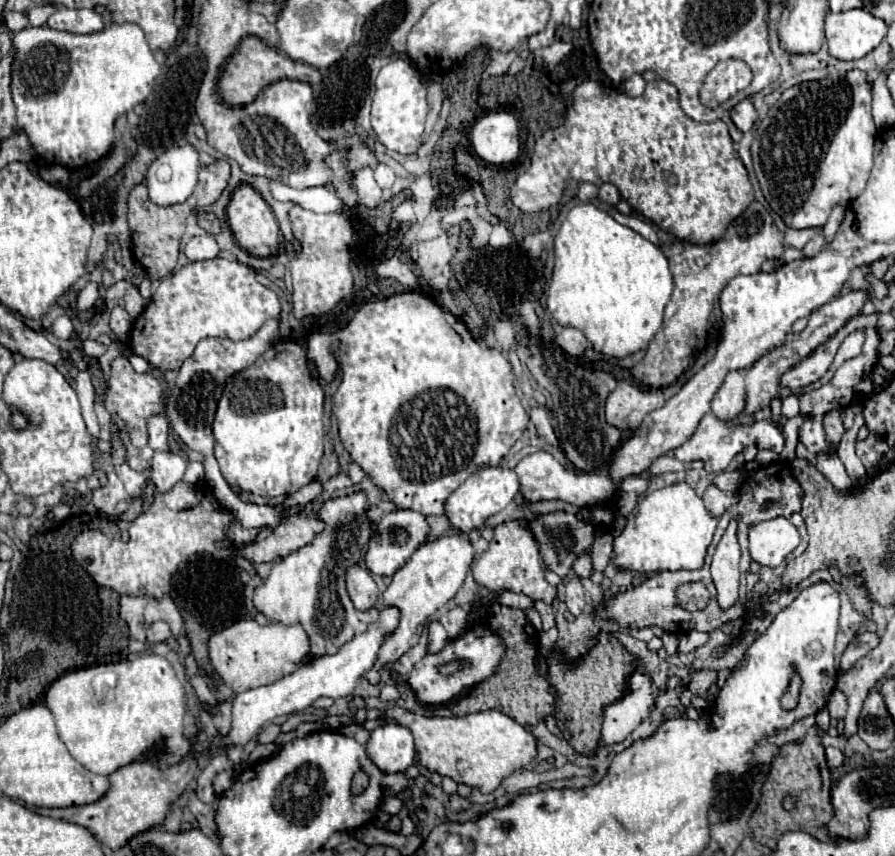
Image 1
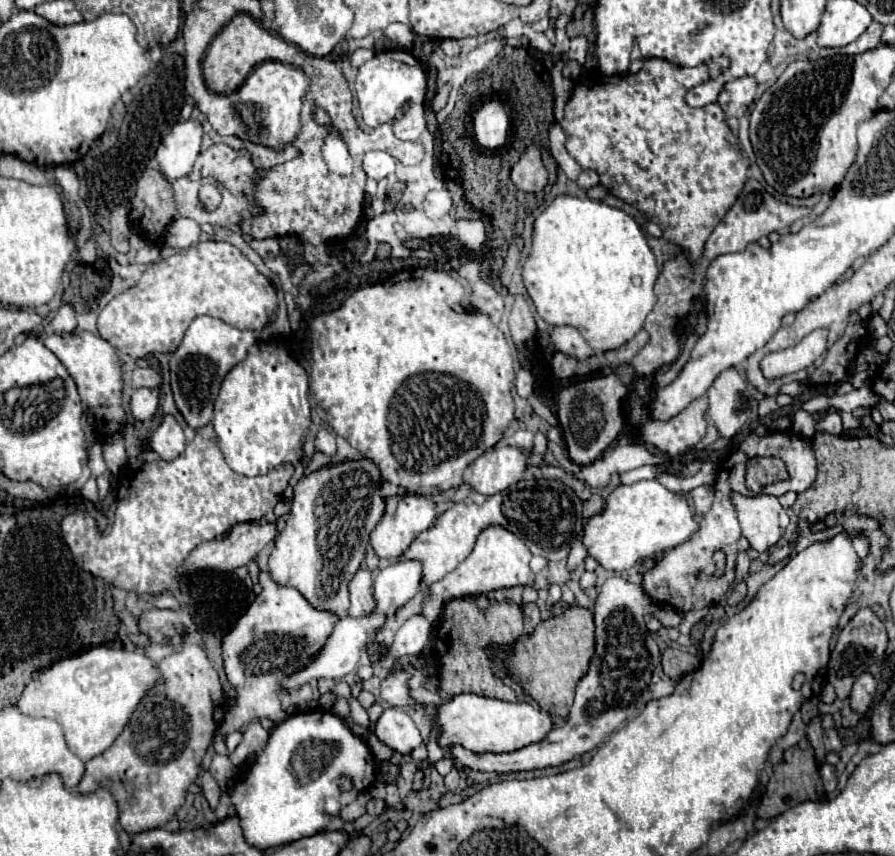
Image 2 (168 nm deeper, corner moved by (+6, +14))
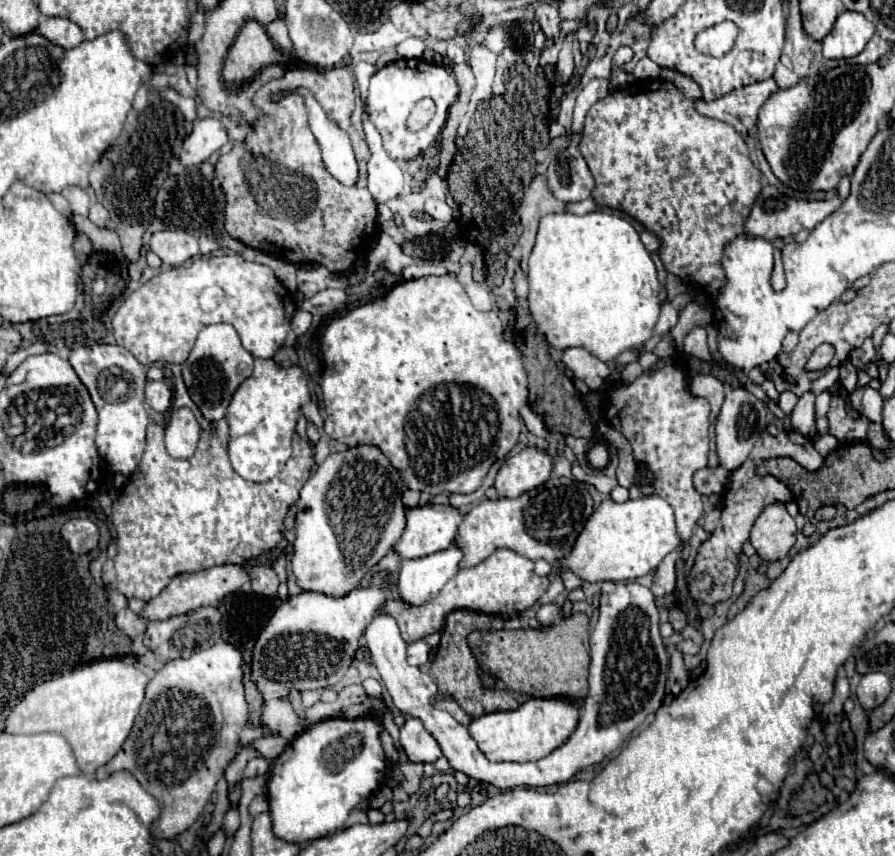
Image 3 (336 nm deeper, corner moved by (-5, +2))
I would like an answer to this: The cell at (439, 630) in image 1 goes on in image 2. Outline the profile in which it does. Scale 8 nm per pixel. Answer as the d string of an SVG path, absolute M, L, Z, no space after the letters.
M414 615L414 617L410 617L410 619L400 627L400 631L396 633L390 651L392 651L394 655L398 655L398 657L420 655L422 649L428 645L432 625L434 625L434 623L430 623L424 615Z

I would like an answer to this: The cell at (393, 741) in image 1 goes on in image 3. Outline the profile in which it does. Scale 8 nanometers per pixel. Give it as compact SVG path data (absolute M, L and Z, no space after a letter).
M409 717L401 727L401 745L413 763L433 763L443 755L435 737L415 717Z

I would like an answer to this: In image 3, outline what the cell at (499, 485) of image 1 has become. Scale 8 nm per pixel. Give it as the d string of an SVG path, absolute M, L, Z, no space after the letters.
M525 447L517 455L505 459L495 477L495 489L501 497L519 497L549 479L553 457L539 447Z

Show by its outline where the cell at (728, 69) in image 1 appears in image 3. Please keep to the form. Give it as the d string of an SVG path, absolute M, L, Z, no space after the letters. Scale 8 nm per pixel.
M655 79L655 81L641 81L637 85L633 85L631 89L615 89L613 93L609 93L605 99L599 99L585 117L585 127L583 127L583 139L581 139L581 153L595 177L595 203L597 205L607 205L611 209L619 209L623 213L627 213L629 217L633 217L635 221L643 223L643 227L651 233L655 233L661 241L659 245L659 257L665 265L665 269L689 283L697 283L701 287L707 289L707 293L711 293L713 297L719 295L719 289L725 285L725 271L721 267L721 255L723 249L729 241L733 241L737 235L743 233L743 225L749 217L749 211L761 191L761 173L759 169L753 165L747 145L743 141L743 137L727 123L717 121L717 119L709 119L703 117L695 111L693 103L683 97L683 93L671 83L671 81L663 81L663 79Z

